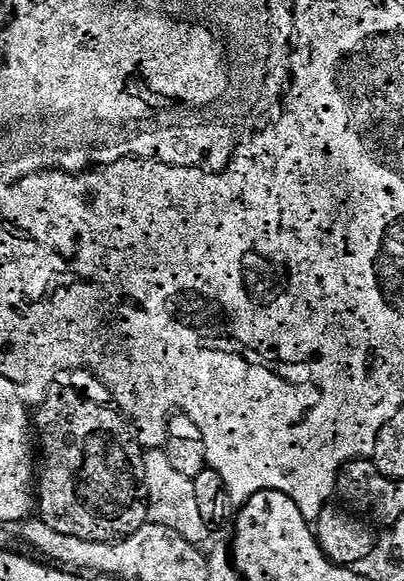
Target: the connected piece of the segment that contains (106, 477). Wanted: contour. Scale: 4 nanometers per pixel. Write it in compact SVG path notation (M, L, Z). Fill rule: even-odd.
M59 384L47 391L46 398L33 414L37 450L41 455L41 465L37 470L38 517L49 524L49 528L65 532L65 536L77 536L77 540L118 542L130 537L147 522L147 492L143 484L144 447L135 441L118 409L107 406L86 402L77 391Z

